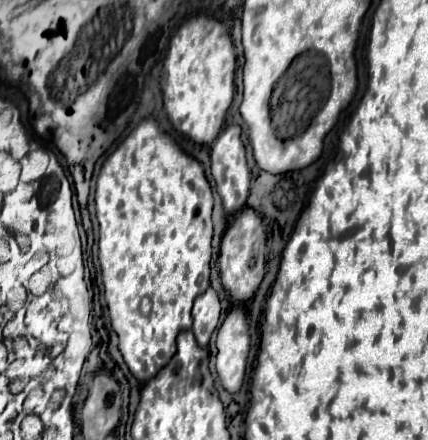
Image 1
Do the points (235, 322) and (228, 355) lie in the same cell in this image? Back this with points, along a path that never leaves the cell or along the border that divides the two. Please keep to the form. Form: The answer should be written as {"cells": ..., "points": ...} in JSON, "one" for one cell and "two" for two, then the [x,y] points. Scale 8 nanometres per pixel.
{"cells":"one","points":[[227,337]]}

